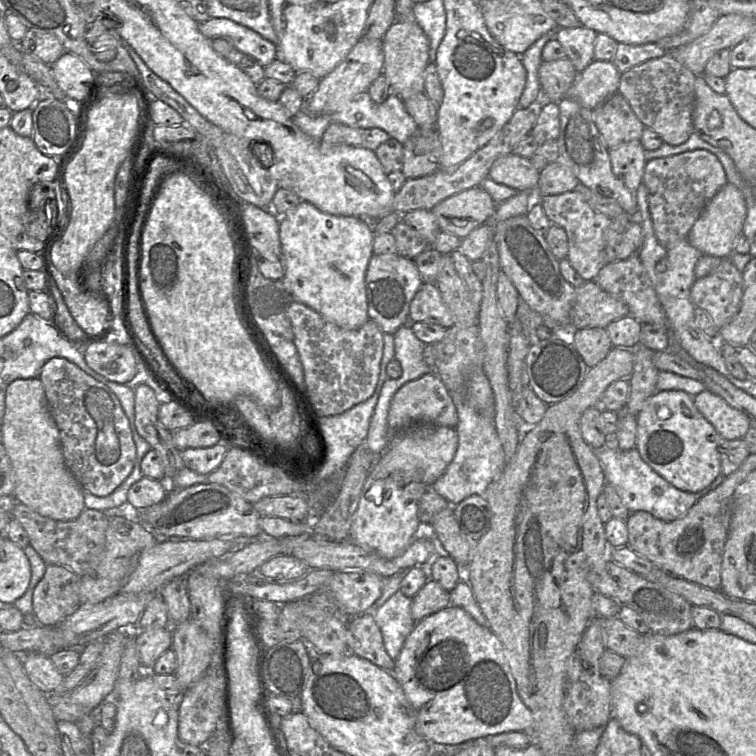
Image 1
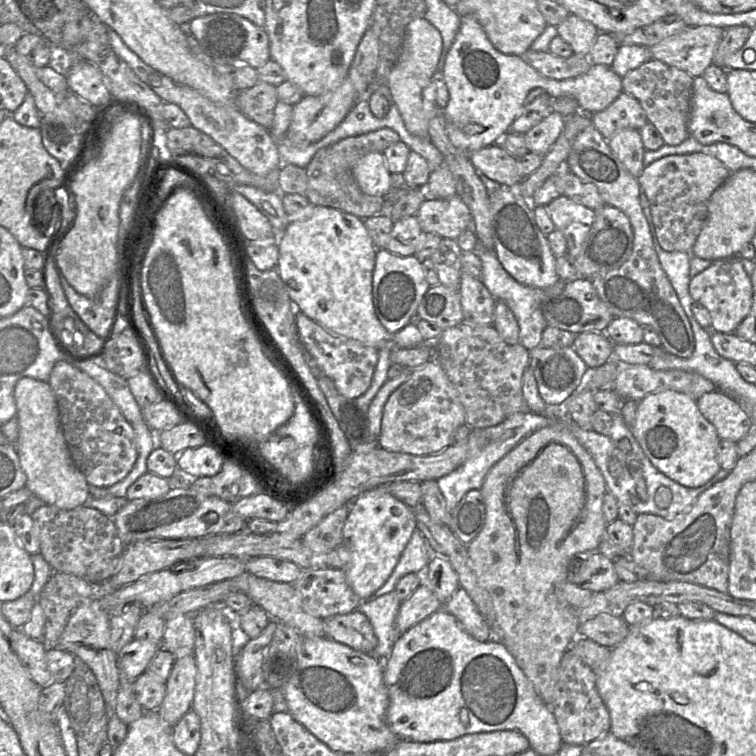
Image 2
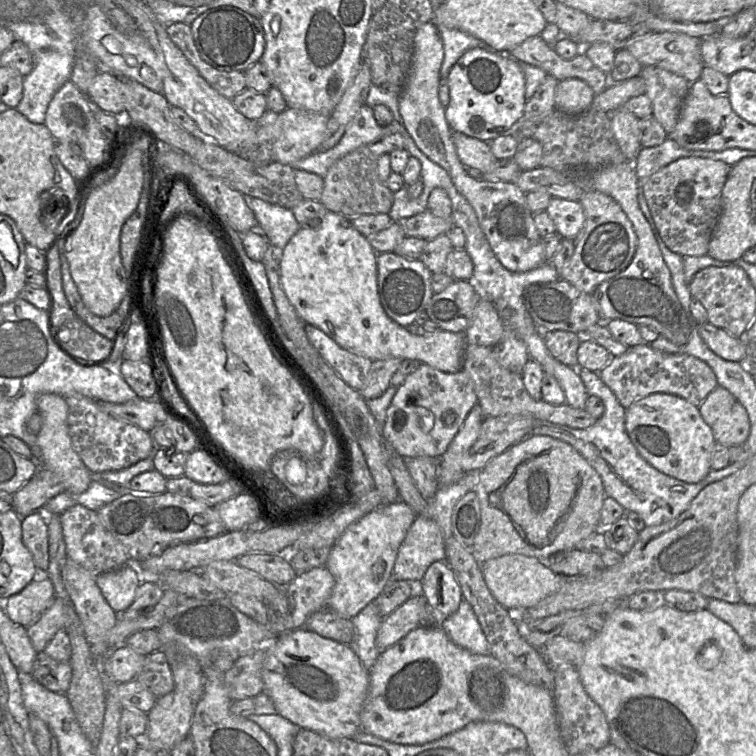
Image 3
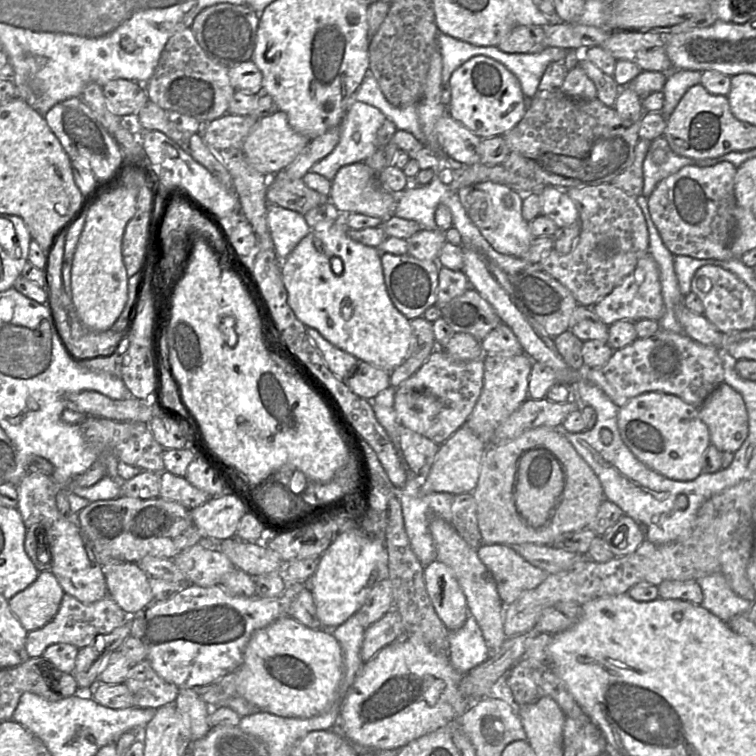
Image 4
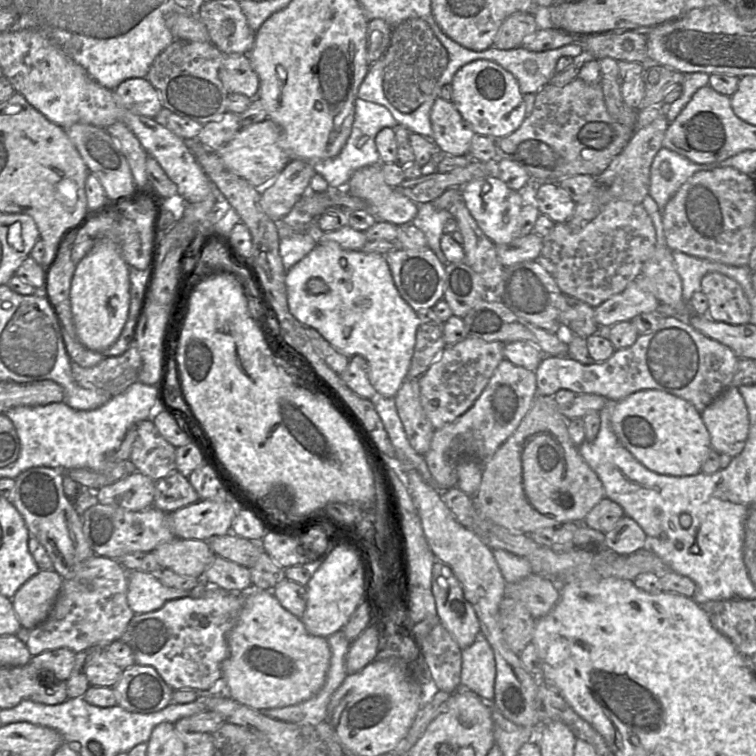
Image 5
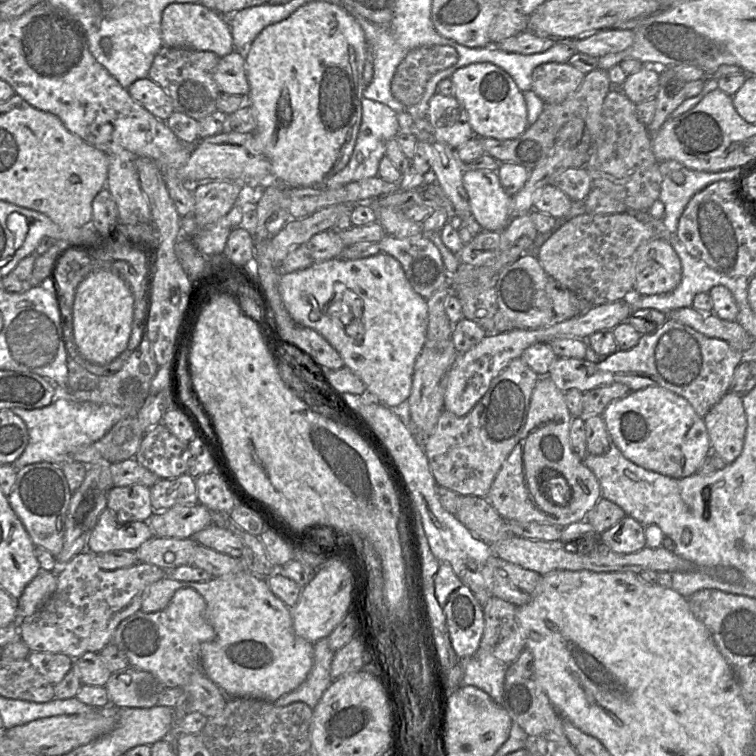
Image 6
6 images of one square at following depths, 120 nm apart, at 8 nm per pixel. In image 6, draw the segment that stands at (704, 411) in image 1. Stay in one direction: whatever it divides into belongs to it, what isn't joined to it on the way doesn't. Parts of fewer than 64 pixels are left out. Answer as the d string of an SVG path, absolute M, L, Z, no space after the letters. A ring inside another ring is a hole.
M728 392L703 420L711 450L719 454L727 464L735 461L742 452L747 428L742 396Z

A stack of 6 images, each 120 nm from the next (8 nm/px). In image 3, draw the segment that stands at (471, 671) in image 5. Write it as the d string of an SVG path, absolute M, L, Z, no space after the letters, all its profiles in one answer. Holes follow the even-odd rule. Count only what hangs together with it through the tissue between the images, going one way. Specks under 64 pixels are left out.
M464 598L457 611L442 620L441 628L459 647L473 654L490 654L489 643L474 610Z

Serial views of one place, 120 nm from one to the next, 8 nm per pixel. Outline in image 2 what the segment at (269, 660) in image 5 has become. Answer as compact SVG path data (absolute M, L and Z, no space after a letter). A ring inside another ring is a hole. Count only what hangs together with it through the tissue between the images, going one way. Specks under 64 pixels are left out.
M325 637L304 638L296 670L282 687L288 712L331 750L387 753L401 740L387 724L389 693L383 663Z

